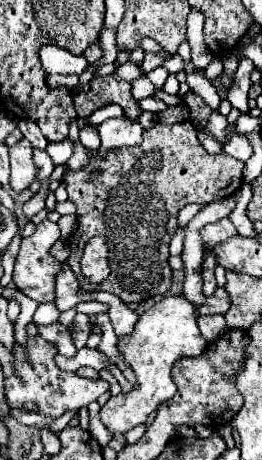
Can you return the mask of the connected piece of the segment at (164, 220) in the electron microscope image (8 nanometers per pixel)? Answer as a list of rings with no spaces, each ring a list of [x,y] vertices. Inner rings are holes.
[[[191,121],[175,123],[175,125],[163,125],[157,123],[153,129],[143,133],[143,143],[137,147],[123,147],[117,151],[111,151],[107,159],[99,159],[97,151],[93,151],[91,163],[81,171],[67,171],[65,173],[65,185],[69,191],[69,199],[77,205],[77,229],[69,237],[67,245],[71,249],[69,265],[75,271],[79,285],[87,291],[107,291],[117,295],[123,301],[145,301],[153,295],[163,295],[171,287],[171,267],[167,263],[169,257],[169,241],[177,231],[177,213],[181,207],[189,203],[211,203],[223,197],[233,195],[241,183],[243,183],[243,161],[237,161],[235,157],[227,153],[211,155],[203,149],[203,145],[197,139],[197,129]],[[103,235],[109,245],[109,265],[111,275],[99,285],[83,285],[83,275],[79,269],[79,261],[83,255],[85,243],[95,237]]]

